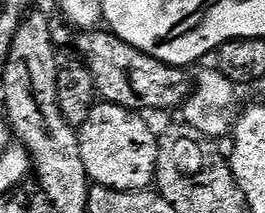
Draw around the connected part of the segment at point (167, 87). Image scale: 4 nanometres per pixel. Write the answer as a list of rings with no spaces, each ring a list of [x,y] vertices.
[[[98,27],[92,31],[76,34],[77,49],[75,53],[91,71],[97,88],[98,98],[110,105],[124,109],[144,111],[146,109],[173,109],[184,106],[191,93],[191,77],[184,68],[174,67],[131,47],[115,34]]]

